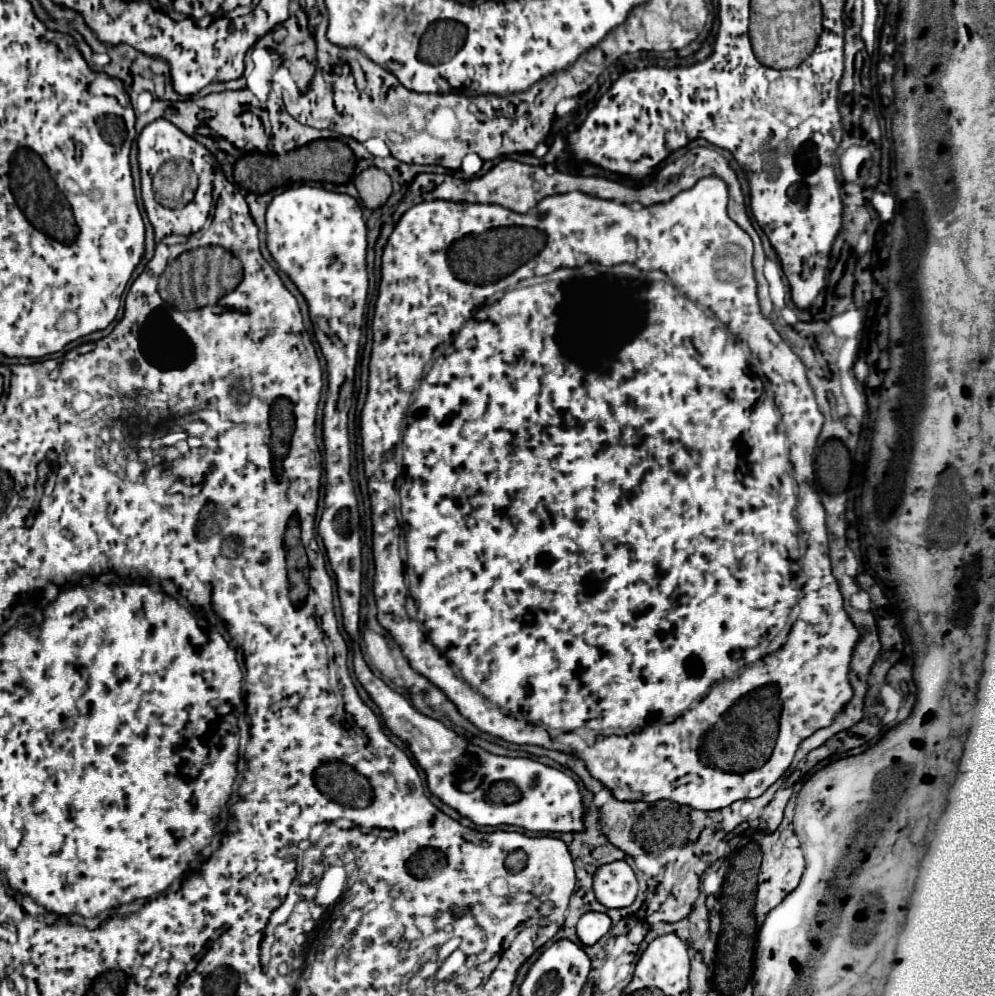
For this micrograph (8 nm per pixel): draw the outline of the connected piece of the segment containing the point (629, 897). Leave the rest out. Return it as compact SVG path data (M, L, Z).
M624 860L597 869L593 890L597 900L607 908L623 908L633 904L639 886L635 872Z

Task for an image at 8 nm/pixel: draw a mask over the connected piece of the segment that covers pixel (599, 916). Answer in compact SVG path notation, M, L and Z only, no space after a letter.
M589 912L584 914L577 924L577 936L585 946L595 944L601 936L605 936L611 928L611 920L605 913Z

